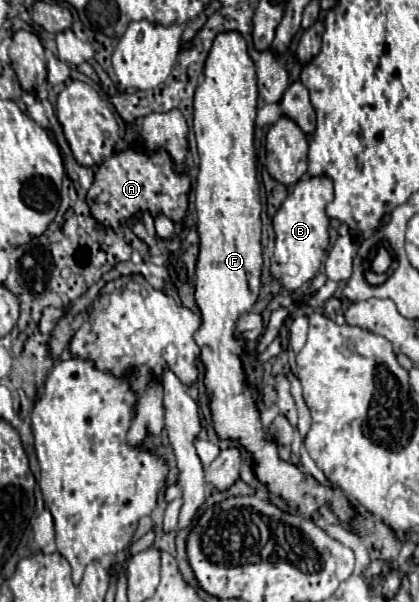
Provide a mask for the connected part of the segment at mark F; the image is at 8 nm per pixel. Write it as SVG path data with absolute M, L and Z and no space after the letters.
M222 32L214 38L214 44L208 52L208 58L206 58L206 66L204 66L204 80L198 84L196 88L196 94L194 94L194 132L196 132L196 140L198 140L198 154L200 154L200 172L198 172L198 178L196 178L196 214L198 214L198 232L200 232L200 256L198 256L198 264L196 264L196 304L202 312L202 326L200 330L196 332L196 342L202 350L200 358L202 362L206 364L206 374L204 374L204 382L206 382L206 390L210 392L210 408L212 408L212 420L214 420L214 430L220 438L232 438L232 440L240 440L242 446L246 446L246 450L252 452L254 460L256 460L256 476L266 482L266 486L270 488L270 492L274 494L280 494L282 498L286 498L292 506L298 508L298 512L302 516L314 516L318 506L320 504L326 504L332 508L332 512L338 516L340 522L348 522L352 516L354 516L354 510L352 510L352 504L348 502L348 496L340 490L340 488L326 488L322 484L318 484L314 478L306 476L300 472L298 466L290 464L290 462L284 462L278 458L278 452L276 452L276 446L274 442L268 440L268 436L264 434L262 430L262 422L260 422L260 414L256 410L256 392L250 390L246 384L244 384L244 372L242 372L242 362L240 362L240 354L242 354L242 346L244 342L240 342L238 338L234 338L234 326L236 326L236 320L244 314L244 312L250 312L250 308L254 306L256 298L258 298L258 292L260 292L260 272L262 272L262 246L260 246L260 186L258 186L258 180L256 180L256 152L254 152L254 120L256 120L256 110L258 110L258 82L256 82L256 68L254 68L254 62L248 54L248 44L244 40L244 36L240 32Z

